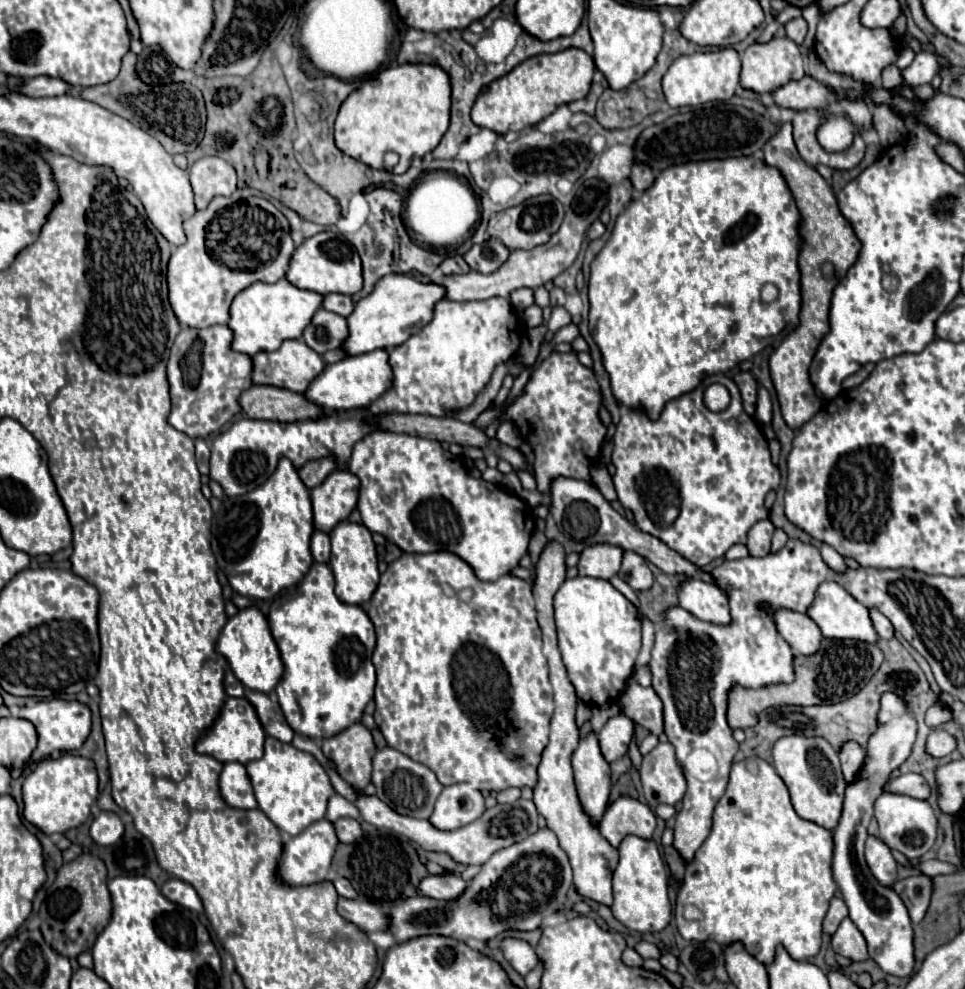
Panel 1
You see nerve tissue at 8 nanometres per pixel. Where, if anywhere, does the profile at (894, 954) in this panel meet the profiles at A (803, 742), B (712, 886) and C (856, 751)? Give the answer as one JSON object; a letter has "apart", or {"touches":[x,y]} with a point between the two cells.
{"A":{"touches":[841,807]},"B":{"touches":[831,861]},"C":{"touches":[860,766]}}

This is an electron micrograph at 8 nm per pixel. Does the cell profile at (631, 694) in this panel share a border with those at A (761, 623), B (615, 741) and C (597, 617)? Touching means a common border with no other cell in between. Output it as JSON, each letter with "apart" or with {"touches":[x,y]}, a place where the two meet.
{"A":{"touches":[662,705]},"B":{"touches":[628,717]},"C":{"touches":[623,687]}}

